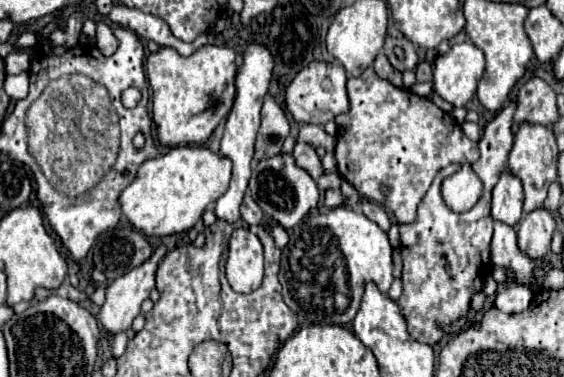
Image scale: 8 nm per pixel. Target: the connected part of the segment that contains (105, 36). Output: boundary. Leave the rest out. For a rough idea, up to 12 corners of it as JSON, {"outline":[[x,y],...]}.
{"outline":[[110,25],[96,27],[96,47],[112,55],[118,47]]}

